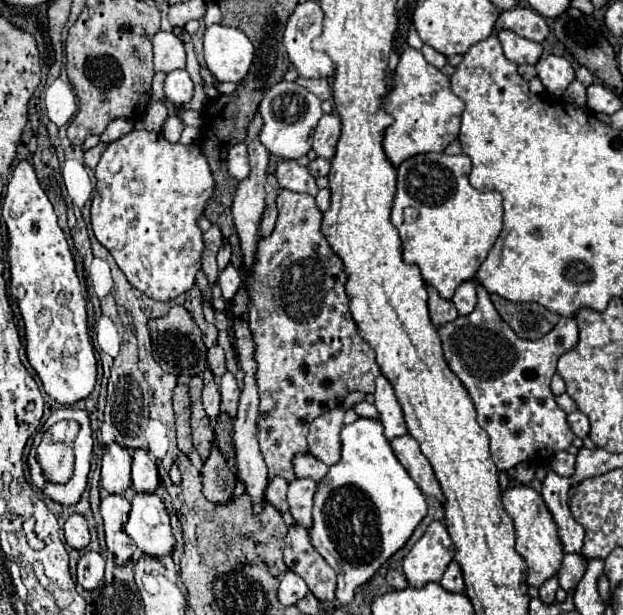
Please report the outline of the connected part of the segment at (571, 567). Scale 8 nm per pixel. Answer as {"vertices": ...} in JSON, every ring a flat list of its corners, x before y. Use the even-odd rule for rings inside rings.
{"vertices":[[565,553,563,557,563,565,561,565,561,571,559,571,559,585,569,591,569,589,575,589,577,583,581,581,583,573,587,569,587,557,583,557,581,553]]}

